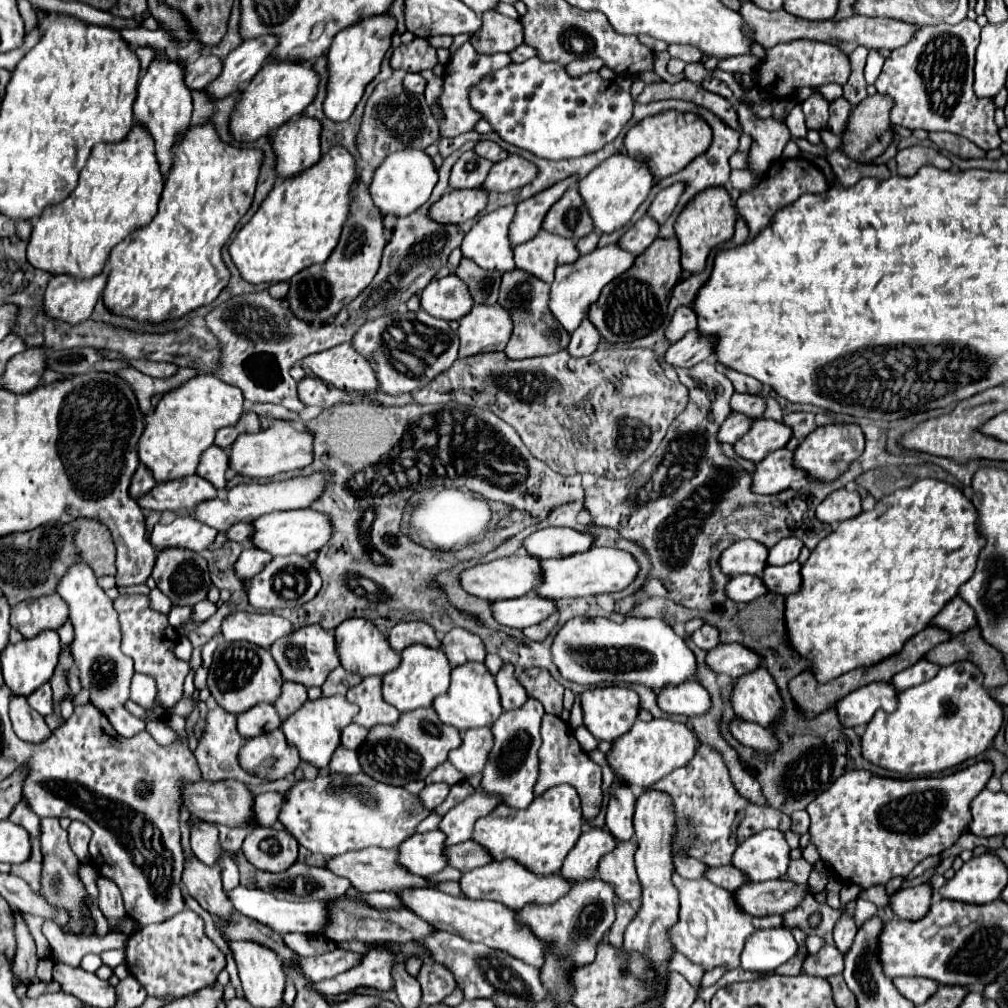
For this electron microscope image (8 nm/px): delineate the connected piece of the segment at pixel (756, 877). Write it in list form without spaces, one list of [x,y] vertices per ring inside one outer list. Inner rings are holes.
[[[763,830],[735,850],[731,864],[741,870],[749,882],[777,880],[787,872],[789,846],[779,830]]]

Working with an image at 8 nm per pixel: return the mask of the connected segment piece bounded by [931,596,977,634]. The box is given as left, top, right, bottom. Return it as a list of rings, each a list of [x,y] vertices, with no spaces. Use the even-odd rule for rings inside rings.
[[[957,596],[955,600],[951,600],[951,602],[933,618],[931,624],[947,630],[949,634],[961,634],[961,632],[977,626],[977,620],[975,620],[975,612],[971,610],[971,606],[967,606],[967,604]]]

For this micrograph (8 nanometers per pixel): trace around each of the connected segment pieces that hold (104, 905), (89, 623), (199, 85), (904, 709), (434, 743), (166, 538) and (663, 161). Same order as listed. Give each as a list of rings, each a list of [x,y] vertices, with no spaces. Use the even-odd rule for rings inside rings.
[[[97,878],[97,886],[99,886],[99,900],[97,906],[101,908],[103,916],[107,918],[109,930],[121,930],[121,924],[125,920],[125,908],[123,908],[123,898],[119,888],[115,886],[115,882],[107,880],[107,878]]]
[[[79,562],[77,566],[71,566],[63,580],[57,586],[57,594],[67,602],[71,612],[71,624],[75,630],[75,638],[71,644],[71,656],[75,660],[75,666],[79,670],[79,680],[83,690],[89,690],[89,702],[101,710],[115,732],[119,736],[131,738],[145,730],[145,722],[137,720],[125,710],[125,702],[129,700],[129,686],[131,678],[135,674],[133,662],[129,656],[121,652],[121,630],[119,620],[115,614],[115,608],[107,594],[97,586],[97,578],[93,570]],[[107,662],[113,664],[111,670],[107,670]]]
[[[199,56],[195,62],[185,66],[185,84],[189,90],[203,90],[221,70],[221,60],[217,56]]]
[[[955,662],[941,668],[935,678],[905,692],[899,692],[895,712],[887,714],[879,710],[875,718],[867,724],[865,734],[861,736],[861,754],[867,762],[897,772],[903,778],[927,778],[985,752],[997,736],[1001,724],[1003,710],[983,688],[981,670],[971,662]]]
[[[419,708],[401,714],[397,724],[373,726],[367,740],[359,748],[359,762],[367,776],[377,782],[387,782],[393,786],[405,786],[415,780],[425,780],[425,776],[441,762],[453,748],[461,746],[461,734],[457,728],[443,724],[433,708]]]
[[[177,516],[169,524],[155,524],[149,542],[157,550],[165,548],[187,548],[187,550],[207,550],[207,546],[215,540],[217,532],[211,526],[197,522],[191,516]]]
[[[665,110],[655,116],[647,116],[639,124],[635,124],[625,136],[625,148],[631,158],[641,158],[649,162],[649,166],[653,168],[655,180],[661,180],[665,176],[671,176],[683,170],[693,158],[697,158],[711,146],[711,140],[713,136],[711,136],[709,124],[695,112]]]

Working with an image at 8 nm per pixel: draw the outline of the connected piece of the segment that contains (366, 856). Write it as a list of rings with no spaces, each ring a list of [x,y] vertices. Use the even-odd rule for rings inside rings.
[[[373,846],[373,848],[367,848],[367,850],[357,850],[357,852],[351,852],[351,854],[343,854],[343,856],[329,858],[323,866],[327,870],[331,870],[333,874],[341,876],[341,878],[347,878],[351,882],[351,888],[363,890],[365,894],[371,892],[371,890],[395,890],[397,892],[397,890],[403,890],[403,888],[429,886],[425,882],[425,878],[413,876],[407,870],[403,870],[397,864],[397,854],[399,854],[397,850],[387,850],[387,848]]]

